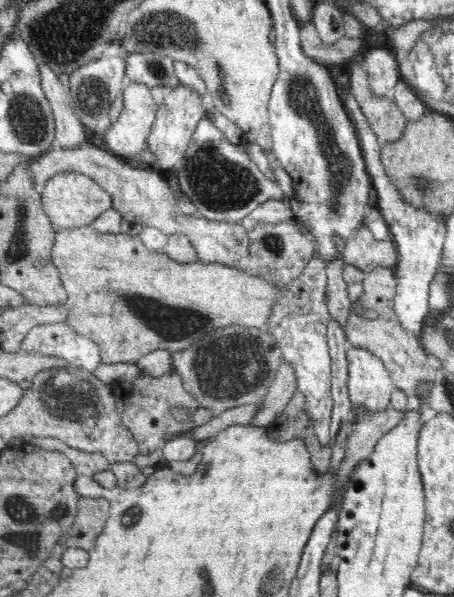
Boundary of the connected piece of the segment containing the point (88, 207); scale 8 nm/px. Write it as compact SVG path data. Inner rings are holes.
M78 172L57 173L42 187L42 207L54 228L92 226L100 213L112 208L112 196L98 182Z

